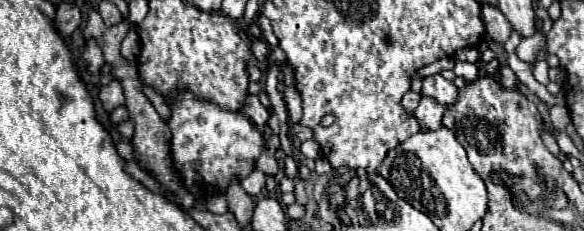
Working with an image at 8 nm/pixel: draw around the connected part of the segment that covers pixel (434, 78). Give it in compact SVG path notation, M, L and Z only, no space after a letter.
M439 73L437 75L429 75L429 77L423 77L421 93L437 99L443 105L451 105L457 99L457 87L453 85L453 81L443 79Z

